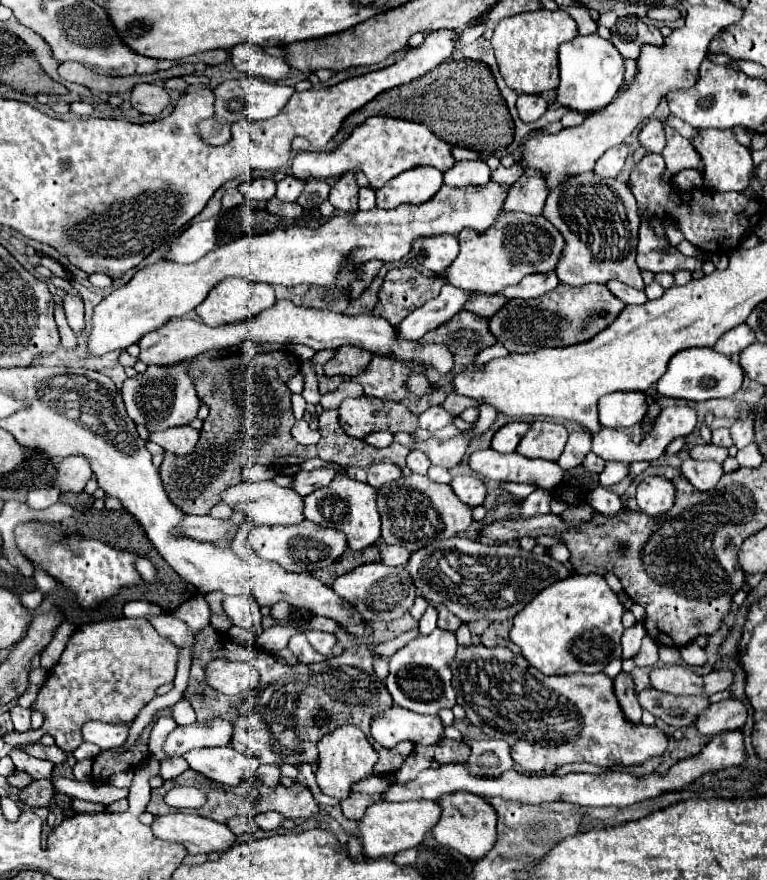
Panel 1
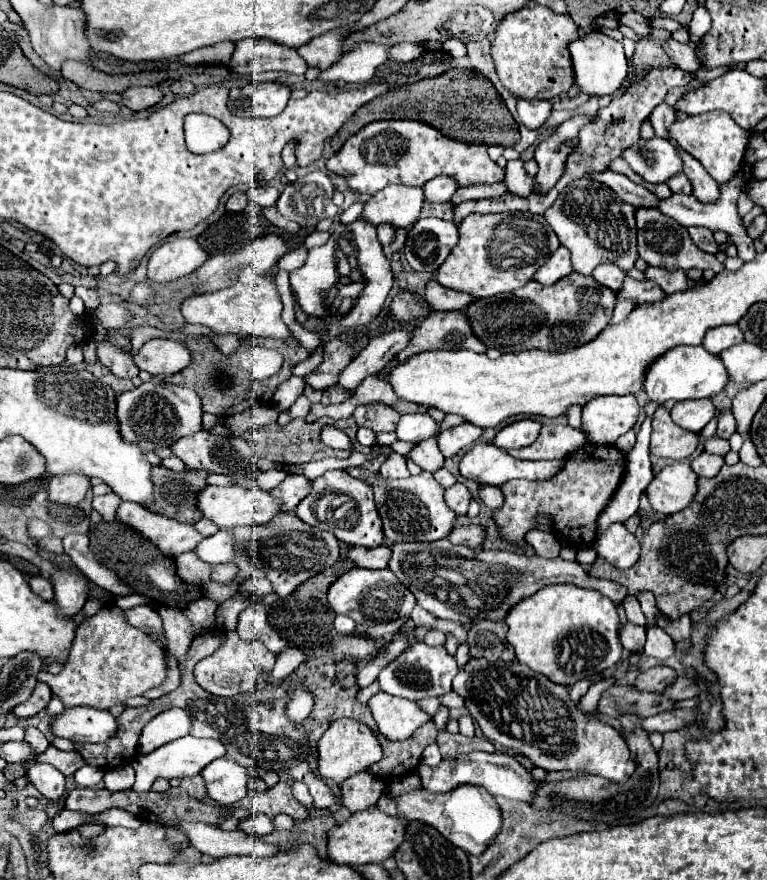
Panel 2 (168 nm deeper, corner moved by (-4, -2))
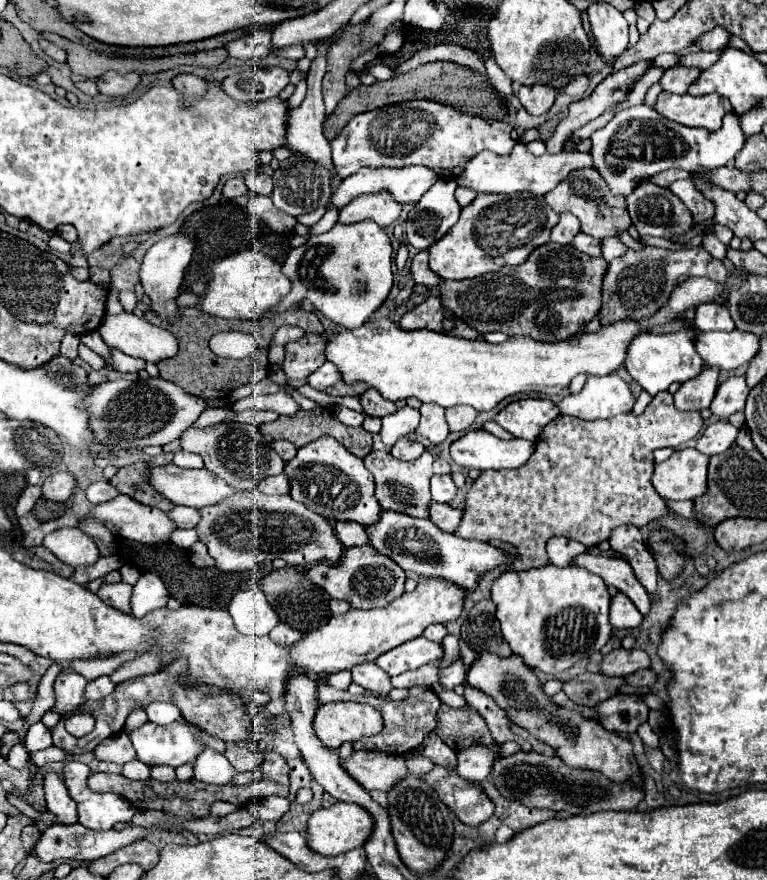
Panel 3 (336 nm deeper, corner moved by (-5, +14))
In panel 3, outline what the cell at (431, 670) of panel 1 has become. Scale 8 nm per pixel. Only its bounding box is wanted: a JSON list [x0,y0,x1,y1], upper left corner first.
[375,636,443,676]

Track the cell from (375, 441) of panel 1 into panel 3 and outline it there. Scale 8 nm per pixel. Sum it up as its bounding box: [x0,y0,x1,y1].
[333,406,363,426]

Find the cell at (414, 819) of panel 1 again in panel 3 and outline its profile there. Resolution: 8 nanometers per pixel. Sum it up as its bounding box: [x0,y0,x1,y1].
[307,802,373,856]

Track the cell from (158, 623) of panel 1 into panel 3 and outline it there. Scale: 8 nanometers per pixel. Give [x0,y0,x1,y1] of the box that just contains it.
[97,582,133,612]

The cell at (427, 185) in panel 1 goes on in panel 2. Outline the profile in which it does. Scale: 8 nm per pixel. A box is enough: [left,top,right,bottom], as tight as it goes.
[362,184,426,228]

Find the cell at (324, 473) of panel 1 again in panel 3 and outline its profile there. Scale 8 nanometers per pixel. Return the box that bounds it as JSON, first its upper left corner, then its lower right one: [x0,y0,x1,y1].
[257,474,289,494]

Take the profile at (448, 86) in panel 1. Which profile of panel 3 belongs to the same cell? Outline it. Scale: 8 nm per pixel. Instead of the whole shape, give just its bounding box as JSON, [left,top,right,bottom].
[323,62,507,140]

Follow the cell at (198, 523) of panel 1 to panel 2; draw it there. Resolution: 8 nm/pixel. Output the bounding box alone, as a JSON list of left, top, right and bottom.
[116,502,204,558]

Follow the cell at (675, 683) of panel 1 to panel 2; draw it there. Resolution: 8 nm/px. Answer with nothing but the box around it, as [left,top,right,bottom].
[636,666,678,692]

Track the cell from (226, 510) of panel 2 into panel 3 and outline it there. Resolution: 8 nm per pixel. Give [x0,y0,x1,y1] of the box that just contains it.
[151,464,235,508]

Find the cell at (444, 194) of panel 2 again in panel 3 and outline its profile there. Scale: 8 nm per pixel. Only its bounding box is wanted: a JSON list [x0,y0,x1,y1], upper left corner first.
[331,166,437,210]

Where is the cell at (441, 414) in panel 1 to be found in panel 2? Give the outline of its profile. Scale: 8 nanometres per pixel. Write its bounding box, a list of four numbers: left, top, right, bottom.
[396,414,438,442]

